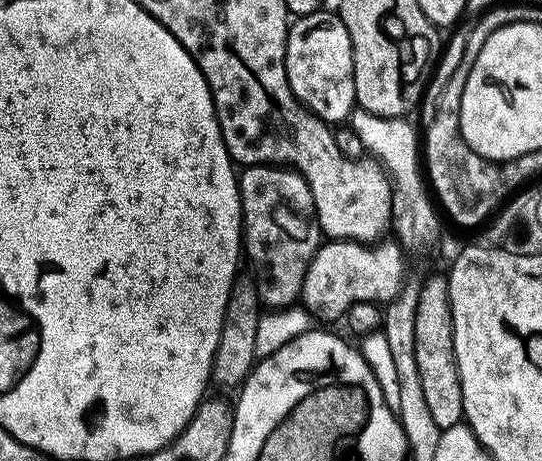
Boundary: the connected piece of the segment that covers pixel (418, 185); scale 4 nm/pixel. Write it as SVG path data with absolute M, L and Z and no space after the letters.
M356 106L347 123L355 129L355 133L359 133L366 152L389 172L395 190L393 227L395 231L397 229L396 242L406 256L414 255L417 259L425 259L436 249L437 242L441 239L442 216L435 206L434 196L423 174L423 147L419 142L418 128L416 131L408 123L409 121L405 117L399 119L379 117Z

